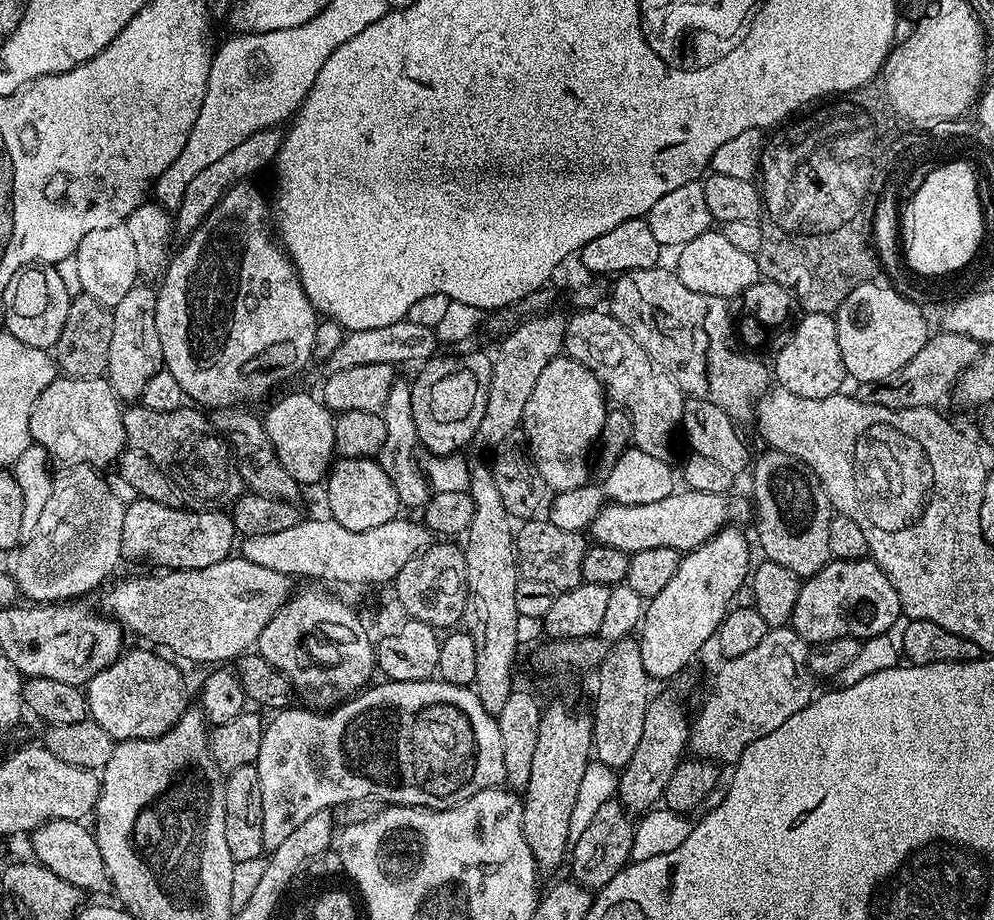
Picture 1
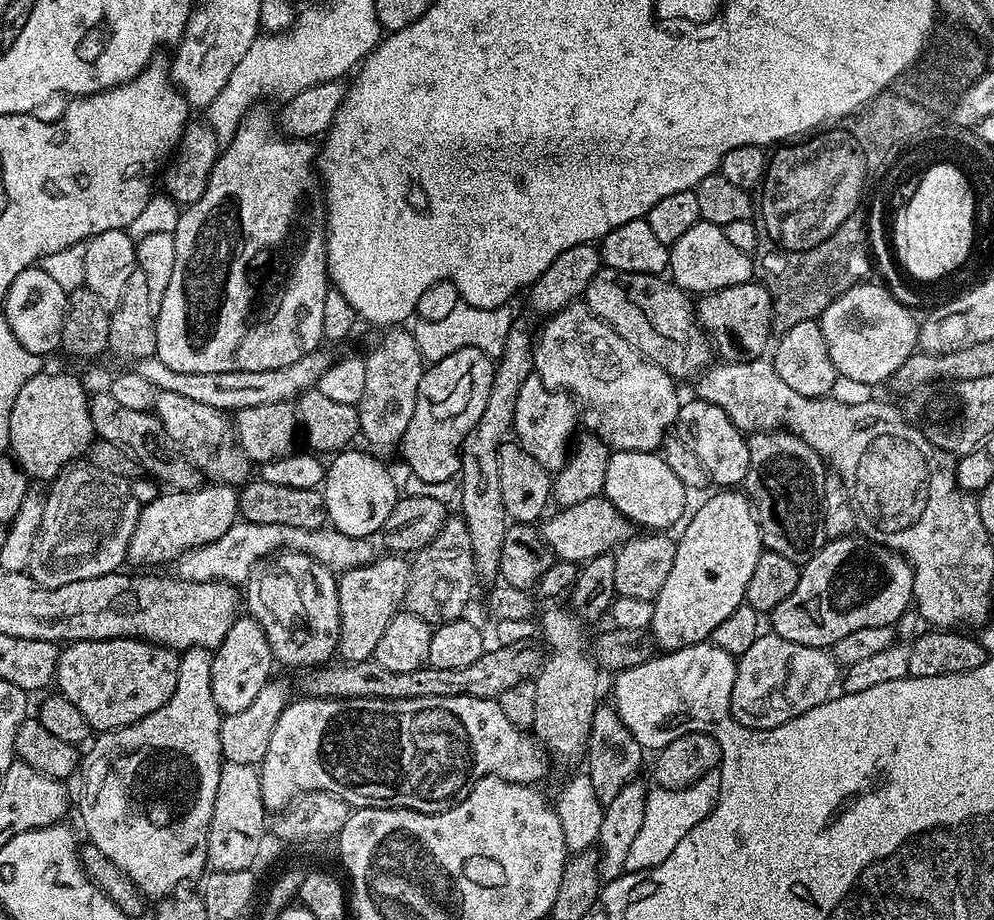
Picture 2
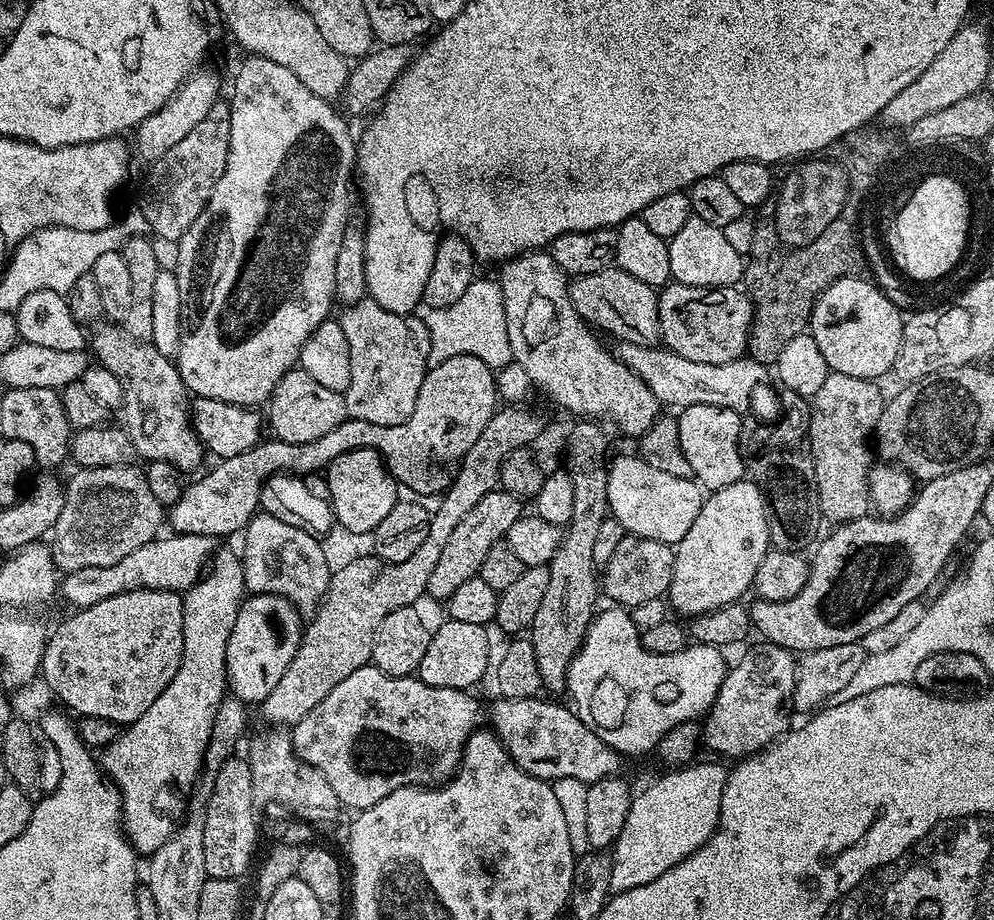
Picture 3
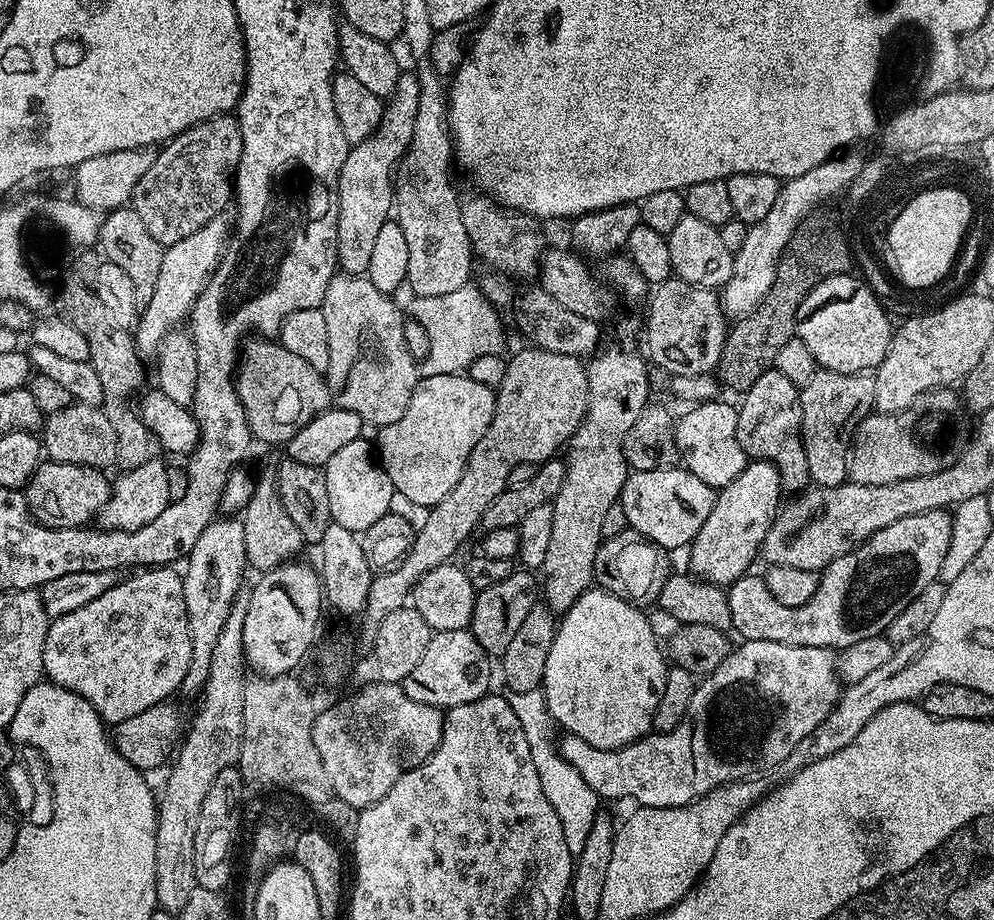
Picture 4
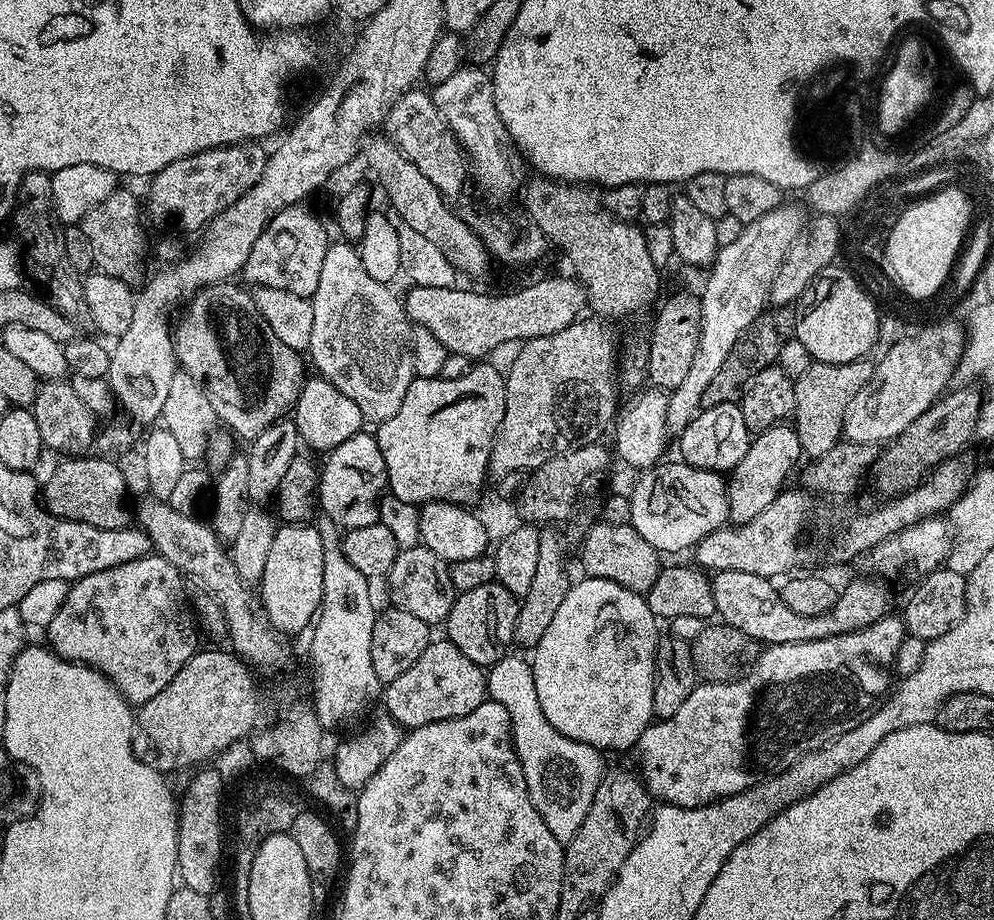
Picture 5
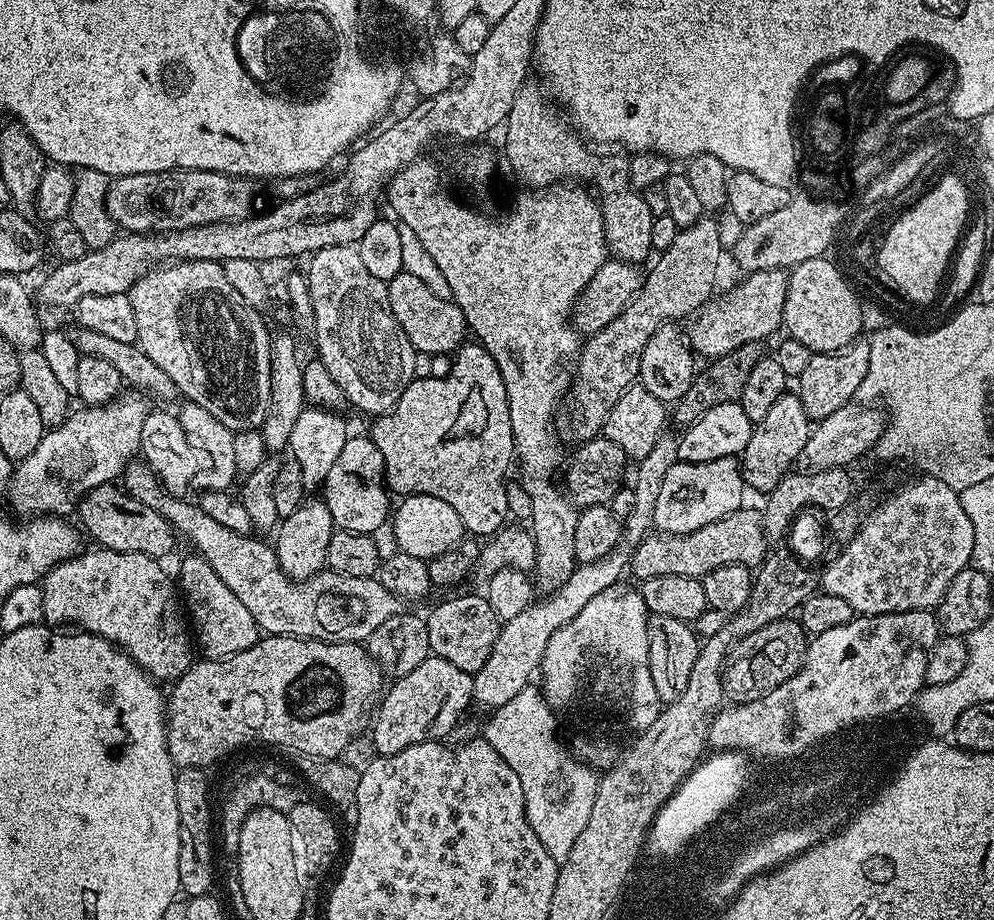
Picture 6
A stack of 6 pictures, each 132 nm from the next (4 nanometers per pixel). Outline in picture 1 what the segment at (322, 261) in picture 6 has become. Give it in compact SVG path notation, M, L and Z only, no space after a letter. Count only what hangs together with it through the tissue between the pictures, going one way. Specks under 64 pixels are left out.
M400 378L393 379L390 394L386 394L382 415L386 422L386 442L382 442L382 450L378 457L382 470L386 470L390 482L394 482L394 490L398 490L398 498L405 509L423 509L428 503L430 489L421 461L419 459L416 461L418 441L412 413L412 385L407 379L405 381Z

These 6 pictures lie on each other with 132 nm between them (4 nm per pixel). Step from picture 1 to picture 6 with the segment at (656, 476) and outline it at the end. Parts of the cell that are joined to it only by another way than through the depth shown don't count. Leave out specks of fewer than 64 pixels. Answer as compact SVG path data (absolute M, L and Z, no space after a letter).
M737 457L714 458L714 462L678 462L666 470L662 486L658 490L658 502L654 506L652 527L665 536L690 534L726 518L726 514L745 507L746 485Z

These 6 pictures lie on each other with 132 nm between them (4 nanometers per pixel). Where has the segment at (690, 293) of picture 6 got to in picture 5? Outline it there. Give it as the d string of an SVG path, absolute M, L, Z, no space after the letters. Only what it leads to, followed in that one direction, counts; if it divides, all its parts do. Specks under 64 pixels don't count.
M581 318L575 324L558 330L558 334L546 334L542 338L523 341L520 353L506 368L506 410L500 423L496 440L490 450L488 471L499 478L511 471L535 470L550 458L569 449L595 444L604 431L613 427L618 416L616 388L618 389L618 344L605 321L600 318Z

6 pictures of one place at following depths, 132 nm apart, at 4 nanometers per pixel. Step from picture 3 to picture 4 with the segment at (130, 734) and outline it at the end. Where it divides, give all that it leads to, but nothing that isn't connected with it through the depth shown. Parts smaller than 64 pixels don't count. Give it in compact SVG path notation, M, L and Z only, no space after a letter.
M214 518L202 530L198 542L194 542L194 550L186 557L188 569L183 569L184 593L186 594L186 614L188 629L192 635L192 661L186 670L182 688L186 693L203 693L204 683L210 674L210 657L214 650L218 633L226 622L226 614L230 614L230 606L234 598L242 590L240 579L246 573L246 538L244 522L240 518Z

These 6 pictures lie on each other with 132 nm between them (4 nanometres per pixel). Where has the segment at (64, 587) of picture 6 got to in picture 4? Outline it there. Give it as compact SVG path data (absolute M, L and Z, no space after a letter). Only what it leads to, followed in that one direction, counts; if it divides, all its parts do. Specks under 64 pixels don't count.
M153 566L133 571L131 574L125 575L128 576L125 580L123 577L117 584L110 586L110 590L103 592L99 598L94 598L94 602L86 602L86 606L82 606L78 610L70 610L70 614L57 616L48 625L46 642L42 646L44 676L51 683L86 698L86 702L90 702L90 706L94 706L94 710L100 715L100 719L104 721L105 725L111 726L118 722L126 722L126 718L134 718L134 714L142 714L142 710L150 710L150 706L165 703L169 698L172 698L176 691L178 693L181 691L186 678L186 670L192 661L192 635L188 629L184 578L179 571L175 572L176 570L172 566Z

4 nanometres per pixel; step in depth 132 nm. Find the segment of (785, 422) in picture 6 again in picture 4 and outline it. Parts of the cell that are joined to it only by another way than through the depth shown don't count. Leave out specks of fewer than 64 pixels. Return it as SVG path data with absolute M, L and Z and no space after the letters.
M765 460L745 463L742 474L716 493L716 501L709 517L687 549L691 575L711 584L727 586L749 575L752 563L761 551L772 517L781 507L782 489L778 470Z

